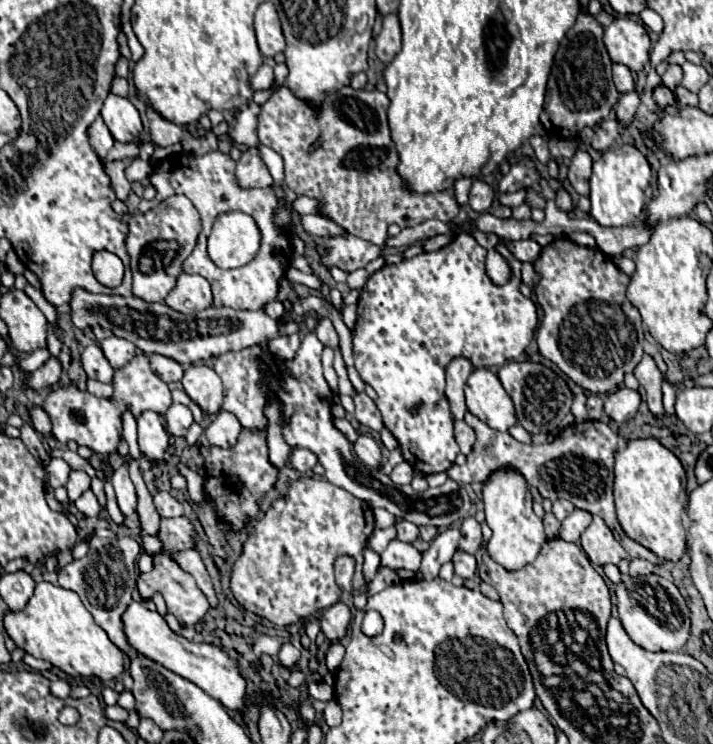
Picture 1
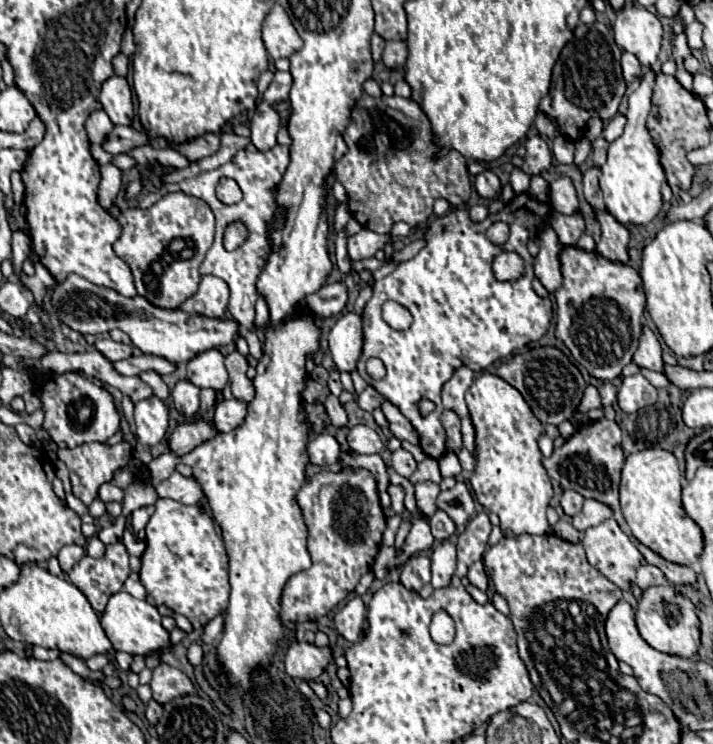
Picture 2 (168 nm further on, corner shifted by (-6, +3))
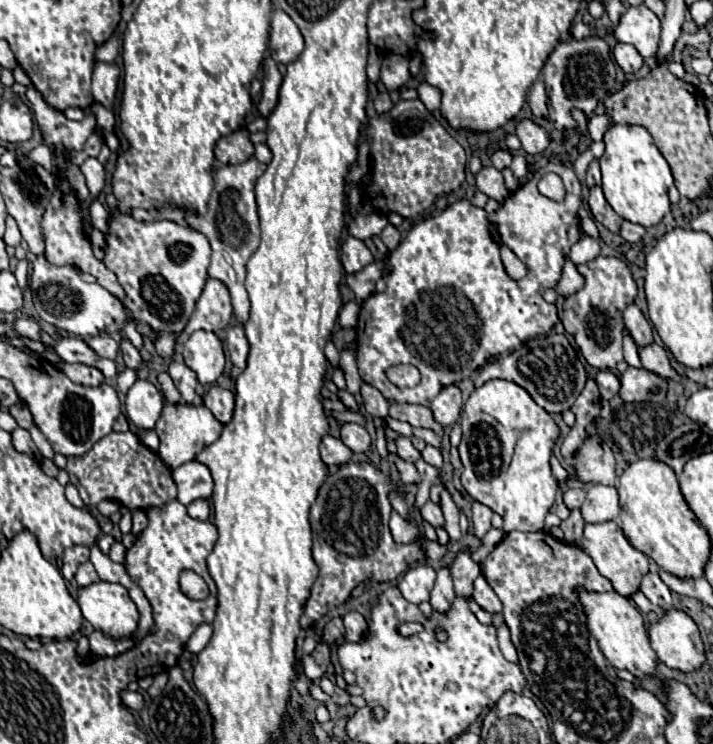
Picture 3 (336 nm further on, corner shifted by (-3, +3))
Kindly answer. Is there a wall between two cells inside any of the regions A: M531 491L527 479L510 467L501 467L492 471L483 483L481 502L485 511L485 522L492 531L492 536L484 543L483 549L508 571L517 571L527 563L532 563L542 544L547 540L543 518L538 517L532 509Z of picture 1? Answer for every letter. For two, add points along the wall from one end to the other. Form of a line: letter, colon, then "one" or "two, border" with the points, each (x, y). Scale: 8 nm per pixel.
A: one

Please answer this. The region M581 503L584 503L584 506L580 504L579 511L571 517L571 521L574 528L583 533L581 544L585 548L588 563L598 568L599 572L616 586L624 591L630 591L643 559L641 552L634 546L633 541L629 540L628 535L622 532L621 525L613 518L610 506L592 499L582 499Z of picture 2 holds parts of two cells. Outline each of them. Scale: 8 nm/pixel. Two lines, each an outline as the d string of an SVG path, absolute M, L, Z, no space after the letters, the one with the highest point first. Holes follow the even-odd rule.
M582 499L577 514L571 517L572 524L580 533L602 523L603 520L613 517L612 510L607 504L601 504L597 500Z
M611 517L603 520L602 523L588 528L583 533L581 544L585 548L588 563L598 568L603 576L614 582L622 590L631 590L631 586L635 583L635 576L641 560L643 559L641 552L634 546L633 541L629 540L628 535L622 532L621 525L617 524L615 518Z

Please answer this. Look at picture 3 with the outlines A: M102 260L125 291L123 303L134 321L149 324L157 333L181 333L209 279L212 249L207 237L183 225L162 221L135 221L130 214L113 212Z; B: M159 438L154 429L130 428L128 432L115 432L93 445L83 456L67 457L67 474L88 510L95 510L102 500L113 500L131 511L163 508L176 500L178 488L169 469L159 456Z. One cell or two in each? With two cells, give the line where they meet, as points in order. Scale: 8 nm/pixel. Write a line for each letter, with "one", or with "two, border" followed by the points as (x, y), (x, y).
A: one
B: two, border (135, 430), (136, 435), (148, 447), (157, 452)

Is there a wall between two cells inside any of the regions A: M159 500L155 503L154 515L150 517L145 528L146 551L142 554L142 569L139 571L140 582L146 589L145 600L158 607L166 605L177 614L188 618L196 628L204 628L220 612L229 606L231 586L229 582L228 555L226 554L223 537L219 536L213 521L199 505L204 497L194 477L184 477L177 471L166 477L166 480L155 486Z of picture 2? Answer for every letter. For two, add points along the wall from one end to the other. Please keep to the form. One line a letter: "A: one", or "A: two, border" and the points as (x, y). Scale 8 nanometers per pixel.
A: two, border (159, 498), (168, 497), (184, 504), (198, 505)

